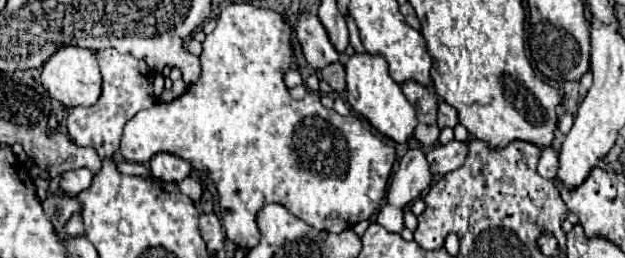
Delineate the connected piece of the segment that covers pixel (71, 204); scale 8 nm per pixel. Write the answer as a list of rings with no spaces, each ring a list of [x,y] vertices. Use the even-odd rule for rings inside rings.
[[[64,193],[50,195],[46,201],[42,201],[42,207],[44,207],[48,219],[50,219],[56,227],[62,227],[62,225],[72,217],[72,213],[82,211],[82,207],[80,207],[80,203],[76,201],[76,197],[68,197],[68,195],[64,195]]]

